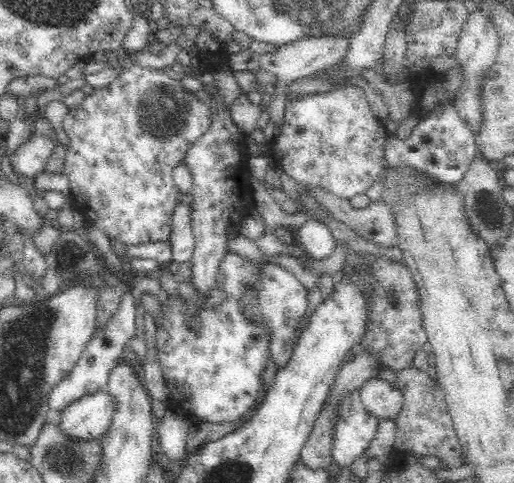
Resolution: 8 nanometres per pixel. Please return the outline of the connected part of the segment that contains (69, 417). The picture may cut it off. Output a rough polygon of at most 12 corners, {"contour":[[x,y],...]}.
{"contour":[[109,392],[75,400],[58,431],[71,442],[99,440],[110,426]]}

